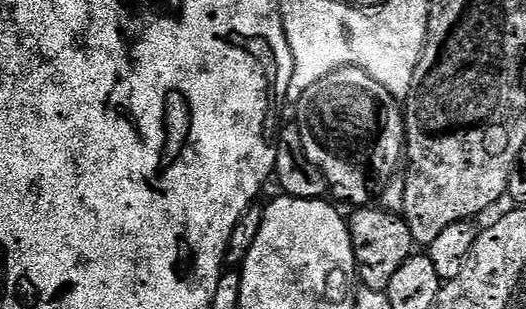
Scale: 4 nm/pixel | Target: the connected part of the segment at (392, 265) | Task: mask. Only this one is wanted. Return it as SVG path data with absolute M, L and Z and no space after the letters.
M360 206L353 212L356 213L348 220L348 233L352 239L359 283L370 292L387 292L402 262L414 254L410 226L406 226L403 215L383 206Z

